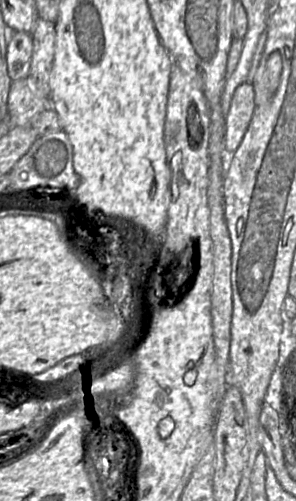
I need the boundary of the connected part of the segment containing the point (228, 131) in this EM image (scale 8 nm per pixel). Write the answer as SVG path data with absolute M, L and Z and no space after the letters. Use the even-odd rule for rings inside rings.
M251 82L241 84L234 92L225 117L225 148L235 153L250 124L255 109L255 91Z

